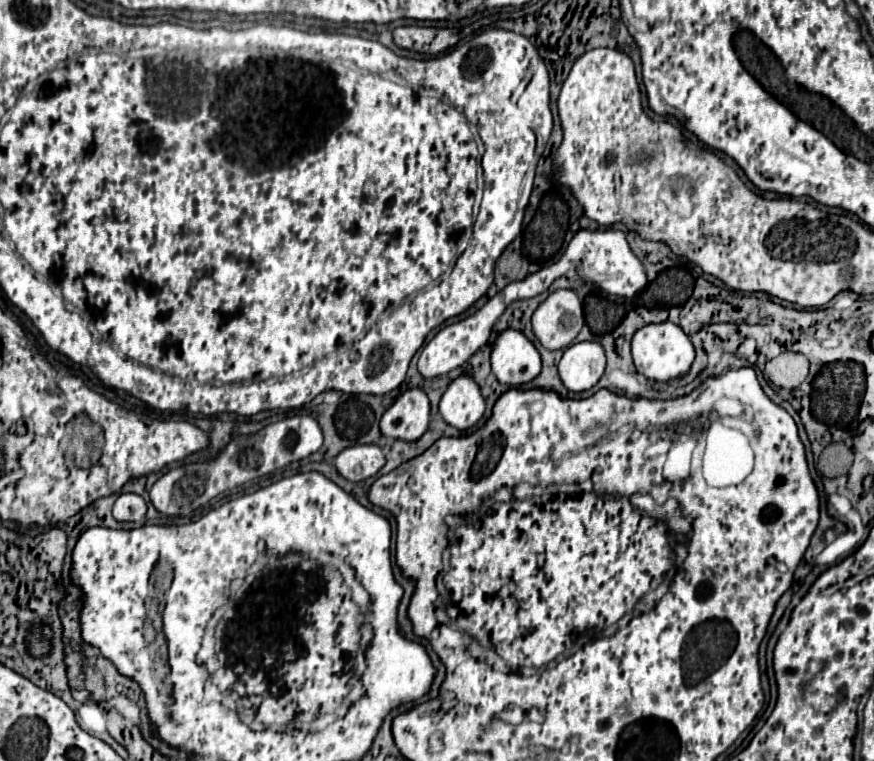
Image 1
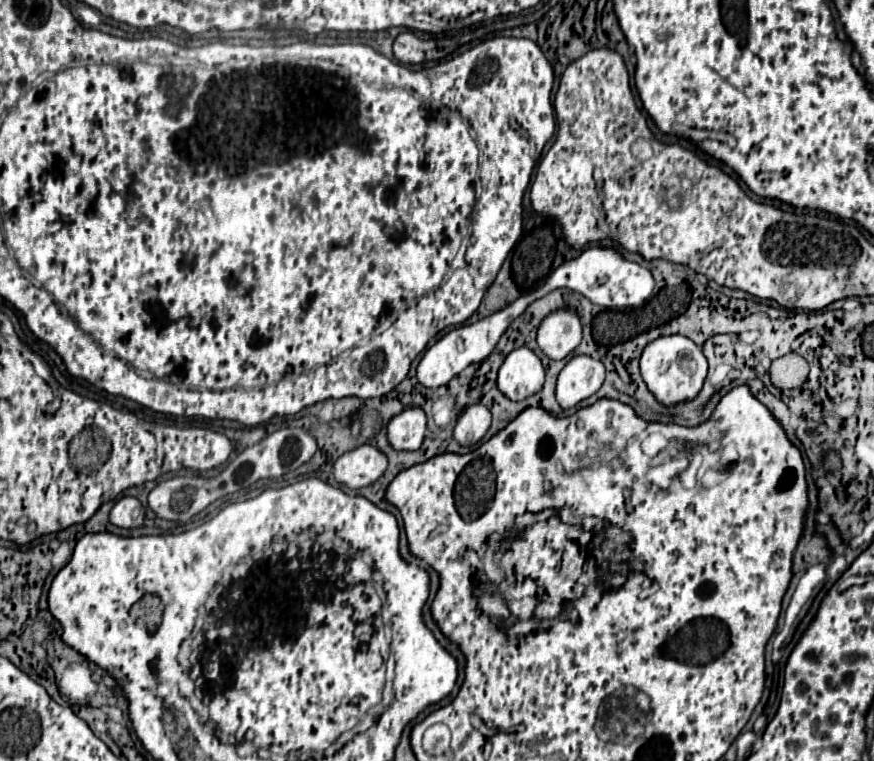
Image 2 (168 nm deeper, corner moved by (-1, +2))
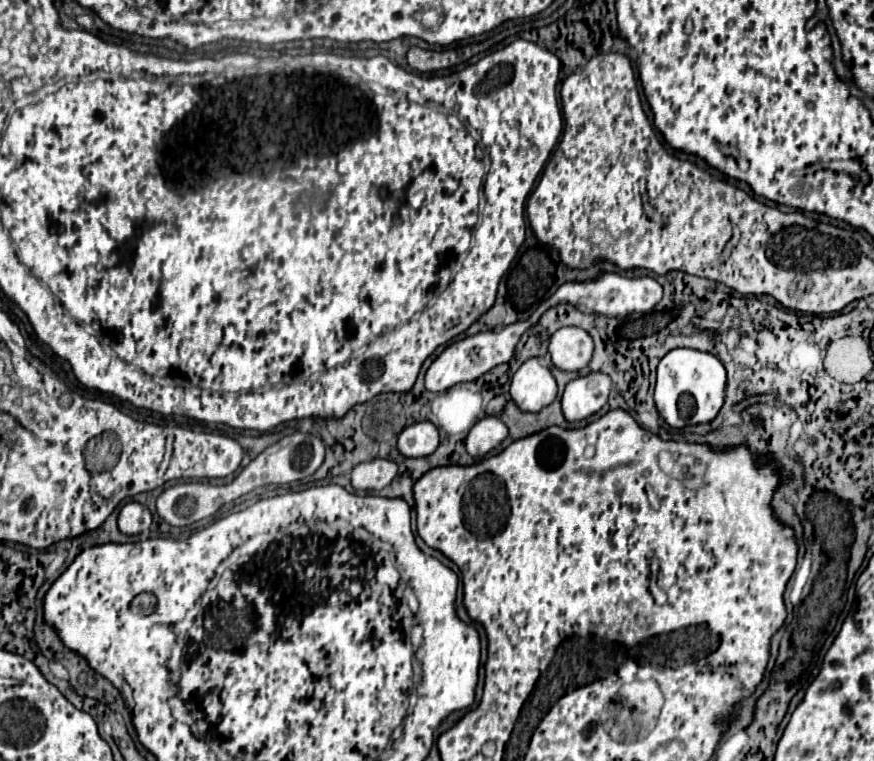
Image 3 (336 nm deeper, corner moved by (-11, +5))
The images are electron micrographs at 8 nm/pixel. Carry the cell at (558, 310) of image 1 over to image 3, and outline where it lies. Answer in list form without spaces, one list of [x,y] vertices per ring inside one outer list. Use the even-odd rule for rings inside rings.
[[[559,328],[549,342],[549,354],[557,368],[561,370],[581,370],[589,364],[593,354],[591,336],[579,328]]]

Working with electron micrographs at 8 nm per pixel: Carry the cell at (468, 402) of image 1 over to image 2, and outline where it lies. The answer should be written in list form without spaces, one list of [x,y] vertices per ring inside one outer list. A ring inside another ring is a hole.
[[[473,405],[459,415],[455,425],[455,441],[463,447],[477,445],[491,425],[491,413],[485,405]]]

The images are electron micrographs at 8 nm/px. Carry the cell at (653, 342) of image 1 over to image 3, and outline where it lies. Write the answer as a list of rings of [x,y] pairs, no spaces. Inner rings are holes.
[[[673,348],[657,364],[657,410],[673,428],[681,428],[689,422],[711,422],[723,406],[725,382],[725,368],[713,354],[693,348]]]

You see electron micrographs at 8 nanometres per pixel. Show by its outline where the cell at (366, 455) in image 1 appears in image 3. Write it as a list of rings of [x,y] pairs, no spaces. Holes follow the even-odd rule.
[[[377,458],[355,466],[351,470],[351,484],[355,490],[381,490],[395,478],[395,474],[397,464],[393,460]]]

